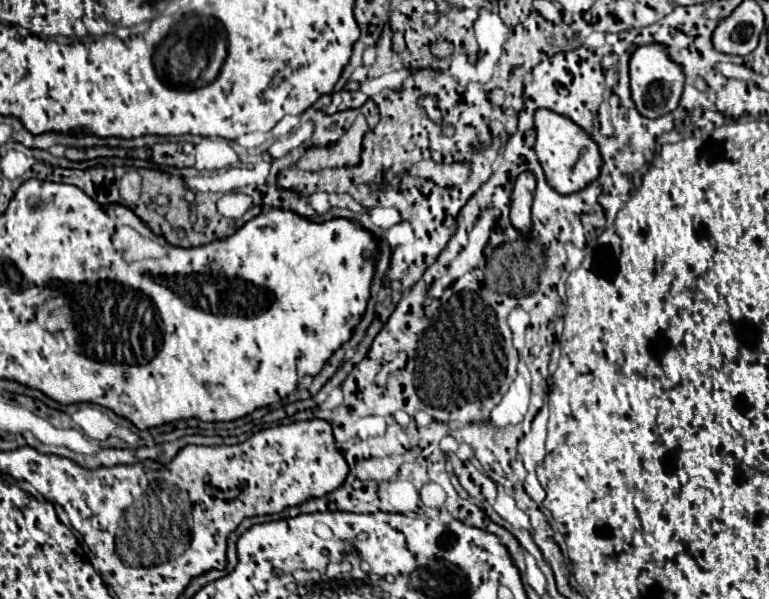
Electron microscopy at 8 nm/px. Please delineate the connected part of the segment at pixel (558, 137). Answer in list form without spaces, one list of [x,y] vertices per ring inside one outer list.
[[[539,109],[535,113],[535,131],[537,131],[535,151],[551,189],[555,189],[561,195],[569,195],[569,193],[585,189],[591,181],[599,177],[603,161],[601,161],[597,145],[569,117],[557,115],[549,109]]]

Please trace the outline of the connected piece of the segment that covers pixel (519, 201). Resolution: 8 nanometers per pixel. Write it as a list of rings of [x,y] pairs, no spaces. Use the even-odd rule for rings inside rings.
[[[525,171],[517,177],[513,195],[511,195],[511,223],[515,229],[527,233],[531,229],[531,203],[535,195],[535,177],[531,171]]]

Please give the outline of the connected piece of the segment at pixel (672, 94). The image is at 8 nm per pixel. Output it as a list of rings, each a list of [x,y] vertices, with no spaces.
[[[643,45],[631,55],[631,61],[629,61],[631,99],[643,117],[657,119],[677,109],[679,97],[683,93],[683,81],[685,77],[683,77],[681,67],[669,59],[669,55],[665,53],[661,45]]]

